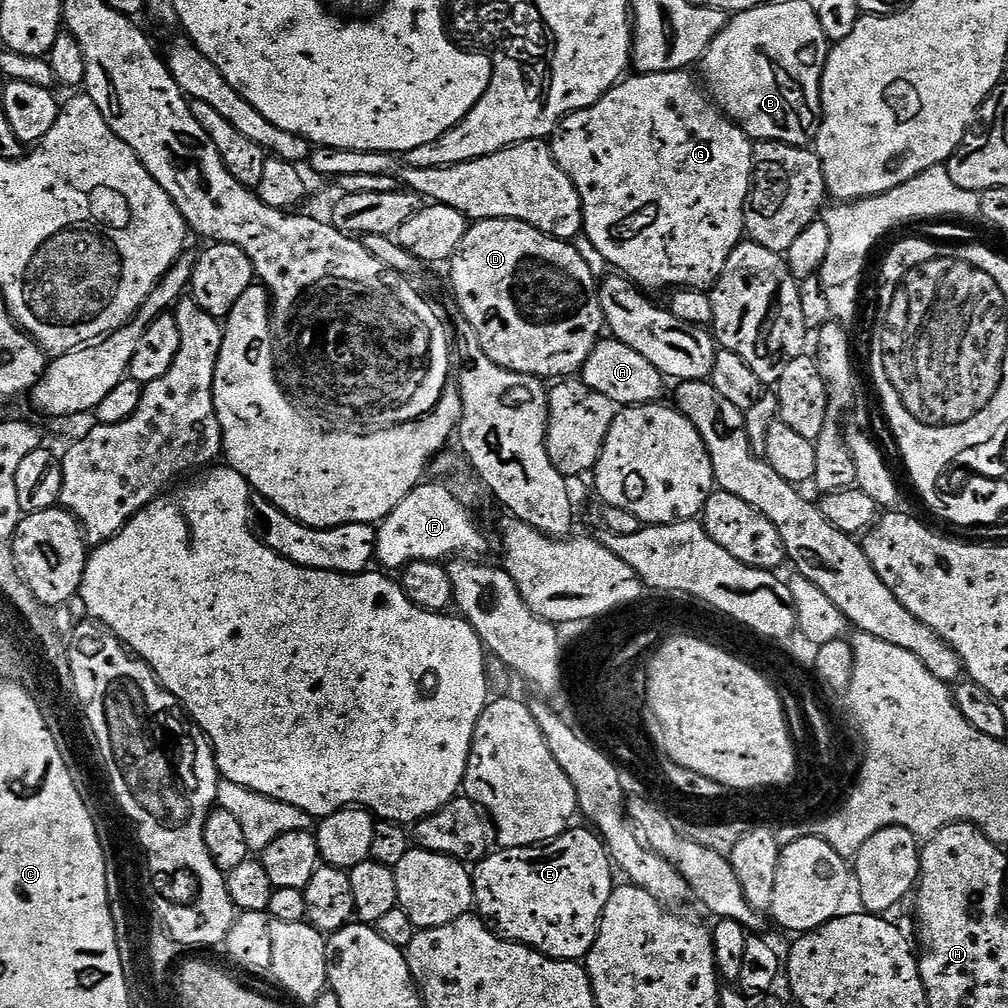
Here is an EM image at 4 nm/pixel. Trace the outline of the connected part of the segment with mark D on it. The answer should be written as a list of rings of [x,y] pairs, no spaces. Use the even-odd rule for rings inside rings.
[[[478,220],[468,227],[462,242],[458,242],[458,250],[454,250],[451,261],[447,265],[447,268],[449,267],[448,280],[452,283],[452,296],[456,299],[456,304],[460,307],[465,322],[469,324],[467,327],[470,329],[471,335],[475,336],[481,350],[486,354],[486,358],[490,358],[490,362],[494,362],[511,372],[538,376],[545,382],[556,382],[561,378],[575,377],[583,368],[586,358],[590,358],[594,346],[599,344],[605,335],[606,325],[600,305],[598,276],[592,273],[587,258],[575,248],[576,246],[575,243],[567,240],[559,240],[553,236],[542,234],[542,230],[517,220]]]

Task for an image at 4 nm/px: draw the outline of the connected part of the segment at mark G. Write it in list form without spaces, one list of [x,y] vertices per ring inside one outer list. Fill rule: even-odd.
[[[691,71],[683,72],[645,72],[632,74],[621,79],[594,106],[572,112],[560,121],[556,131],[550,137],[552,156],[556,164],[574,182],[580,199],[580,209],[584,215],[583,239],[592,243],[592,248],[608,264],[613,264],[619,275],[627,276],[637,288],[668,288],[683,290],[686,288],[711,289],[722,274],[730,254],[745,239],[744,205],[748,203],[748,191],[752,185],[752,149],[753,141],[748,139],[744,129],[729,120],[715,103],[709,93],[692,77]]]

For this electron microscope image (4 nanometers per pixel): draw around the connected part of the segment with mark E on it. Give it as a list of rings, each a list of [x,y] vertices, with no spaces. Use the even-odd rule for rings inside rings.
[[[569,827],[568,831],[547,844],[532,848],[500,848],[489,851],[472,872],[472,894],[477,913],[499,935],[526,944],[555,960],[583,961],[596,941],[600,919],[606,910],[614,881],[614,865],[603,840],[591,827]]]

